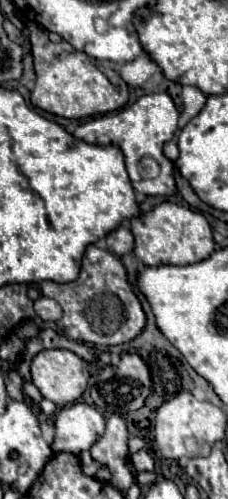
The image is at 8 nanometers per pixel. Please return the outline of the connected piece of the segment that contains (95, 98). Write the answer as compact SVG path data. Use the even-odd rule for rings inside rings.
M42 29L32 31L30 37L32 37L34 71L36 71L36 87L32 89L30 99L34 107L40 107L48 113L68 119L84 119L112 113L126 105L128 95L122 95L86 53L76 51L66 41L60 43L48 41L48 35Z

